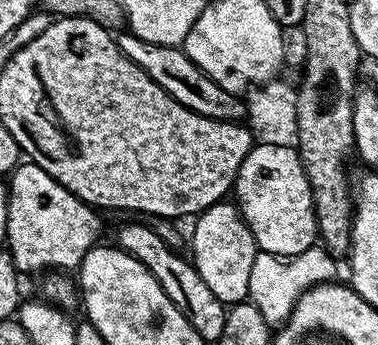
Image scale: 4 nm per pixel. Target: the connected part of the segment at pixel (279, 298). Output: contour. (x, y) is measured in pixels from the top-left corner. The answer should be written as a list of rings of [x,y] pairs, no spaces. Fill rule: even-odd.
[[[314,246],[288,261],[277,257],[276,254],[258,251],[255,262],[251,266],[248,299],[256,304],[270,326],[282,325],[289,318],[295,303],[310,287],[336,279],[336,262],[338,261],[334,255],[321,246]]]

